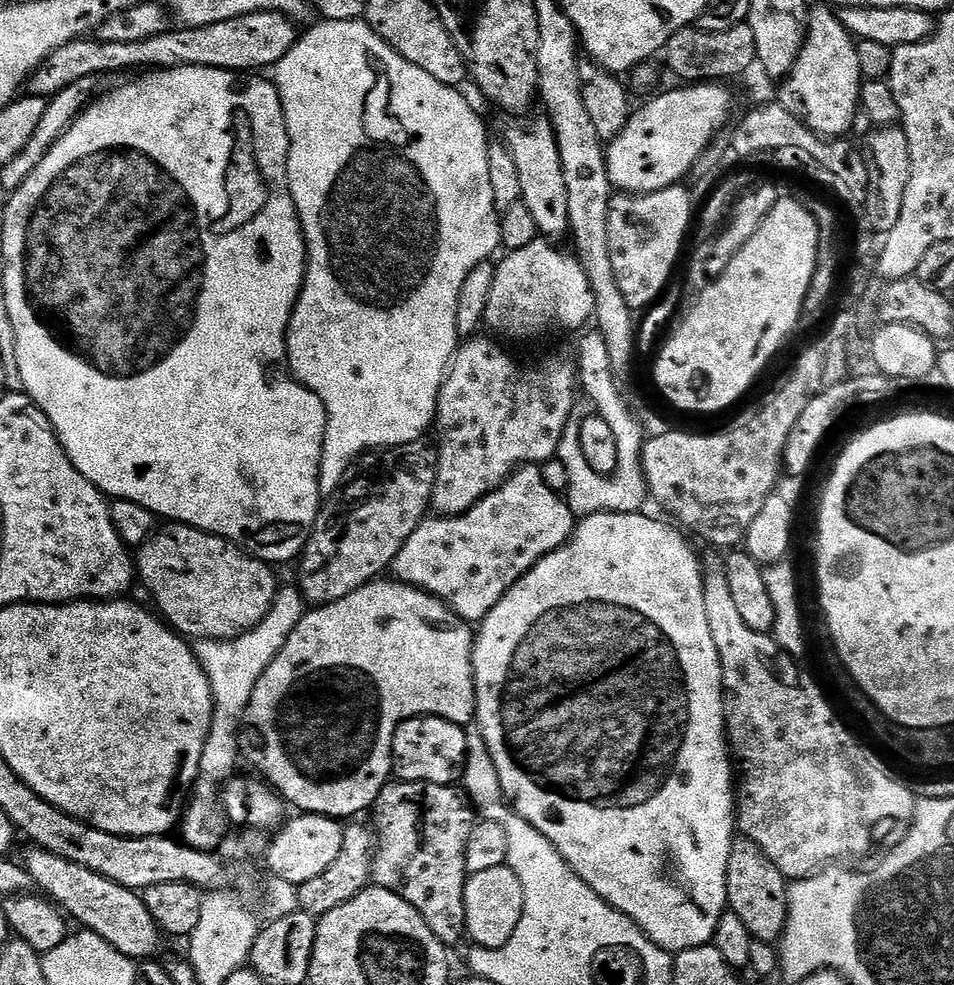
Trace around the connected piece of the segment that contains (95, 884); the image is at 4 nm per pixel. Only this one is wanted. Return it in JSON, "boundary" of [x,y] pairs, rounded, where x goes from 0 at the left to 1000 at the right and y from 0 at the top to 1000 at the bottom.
{"boundary":[[[29,859],[25,865],[23,879],[31,887],[35,898],[77,935],[80,933],[85,943],[103,948],[112,958],[119,960],[119,964],[124,964],[129,971],[138,972],[139,976],[150,977],[165,970],[162,966],[168,962],[170,947],[165,942],[161,932],[157,932],[157,924],[153,924],[150,909],[144,908],[139,903],[130,902],[124,895],[115,895],[69,871],[52,867],[46,861]]]}

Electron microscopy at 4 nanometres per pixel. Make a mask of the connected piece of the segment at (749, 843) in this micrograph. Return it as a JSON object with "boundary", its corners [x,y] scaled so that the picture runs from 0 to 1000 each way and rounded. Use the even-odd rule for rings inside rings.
{"boundary":[[[768,852],[763,864],[757,905],[761,911],[762,925],[774,928],[774,933],[782,939],[789,954],[808,959],[817,955],[826,924],[826,897],[816,879],[803,871],[803,867],[789,853]]]}

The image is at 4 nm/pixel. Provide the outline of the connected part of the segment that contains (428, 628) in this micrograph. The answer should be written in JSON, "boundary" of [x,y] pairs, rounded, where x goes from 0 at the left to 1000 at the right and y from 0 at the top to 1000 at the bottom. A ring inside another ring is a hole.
{"boundary":[[[395,587],[389,593],[371,599],[371,603],[363,603],[349,613],[336,613],[320,620],[317,631],[308,636],[308,644],[300,648],[300,656],[279,676],[279,684],[270,688],[270,696],[266,696],[266,705],[260,714],[258,724],[259,738],[268,743],[257,742],[254,747],[254,768],[261,772],[267,783],[280,795],[284,796],[303,817],[306,816],[319,826],[329,828],[347,828],[349,830],[373,830],[376,824],[385,825],[394,815],[396,806],[409,794],[411,782],[411,754],[415,738],[422,731],[433,731],[435,727],[462,727],[483,737],[491,737],[499,730],[499,690],[495,684],[495,655],[497,638],[490,629],[483,629],[469,613],[460,607],[443,601],[432,593],[421,593],[414,587]]]}

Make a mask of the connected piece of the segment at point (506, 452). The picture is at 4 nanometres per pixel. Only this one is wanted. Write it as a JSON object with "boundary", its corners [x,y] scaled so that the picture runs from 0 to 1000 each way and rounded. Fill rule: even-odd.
{"boundary":[[[507,339],[487,344],[479,352],[465,381],[455,427],[457,488],[451,513],[452,519],[462,524],[483,524],[505,505],[526,494],[542,475],[569,473],[586,460],[592,450],[591,438],[595,435],[595,425],[604,410],[605,371],[601,366],[599,370],[591,361],[574,361],[564,366],[562,374],[552,374],[539,362],[531,361],[523,351],[519,344]]]}

